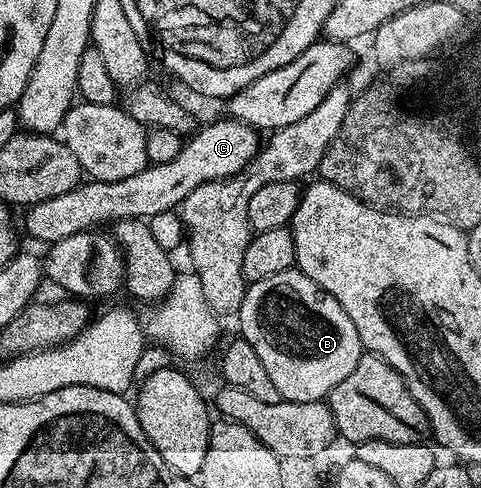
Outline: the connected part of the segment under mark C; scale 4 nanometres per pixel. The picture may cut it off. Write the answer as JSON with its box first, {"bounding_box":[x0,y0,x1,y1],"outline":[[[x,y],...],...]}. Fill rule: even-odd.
{"bounding_box":[25,116,259,244],"outline":[[[223,116],[187,137],[180,152],[176,152],[175,158],[168,160],[168,164],[149,163],[136,172],[136,176],[128,176],[125,180],[86,180],[74,190],[29,207],[25,211],[26,230],[36,241],[53,244],[64,240],[64,236],[76,236],[81,230],[105,227],[102,226],[105,222],[113,224],[129,218],[149,220],[162,212],[177,211],[183,200],[200,188],[200,184],[219,182],[221,178],[241,174],[254,161],[259,149],[259,131],[240,120]]]}

